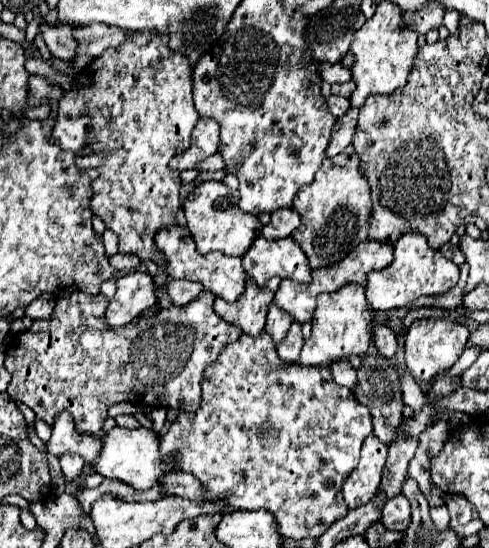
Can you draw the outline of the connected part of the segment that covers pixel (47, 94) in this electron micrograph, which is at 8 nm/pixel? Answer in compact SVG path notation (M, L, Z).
M41 76L29 78L29 102L31 104L39 104L43 98L47 98L51 104L57 104L59 96L61 96L61 86L51 86Z

